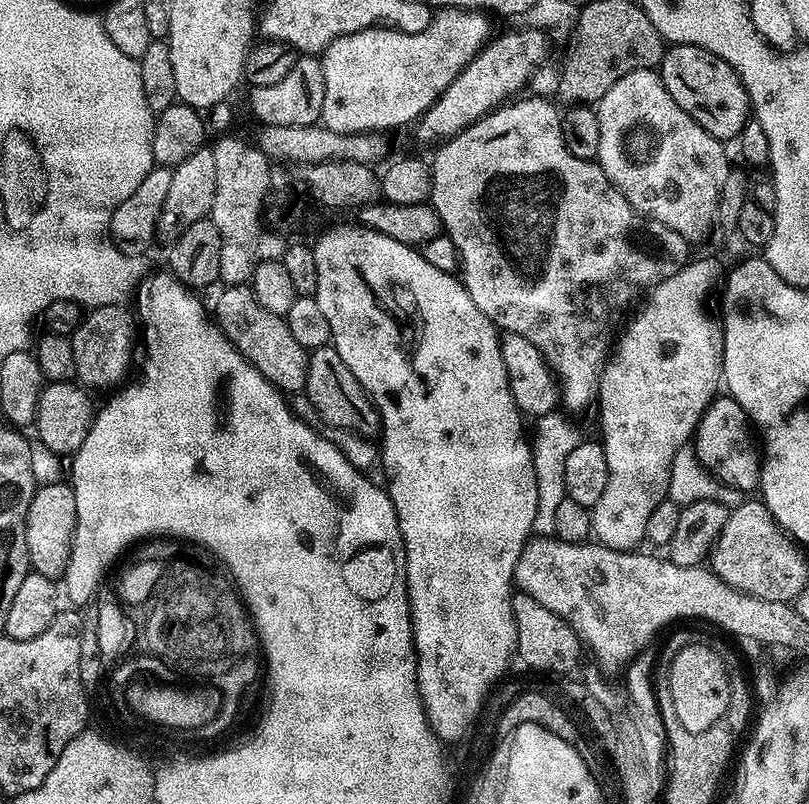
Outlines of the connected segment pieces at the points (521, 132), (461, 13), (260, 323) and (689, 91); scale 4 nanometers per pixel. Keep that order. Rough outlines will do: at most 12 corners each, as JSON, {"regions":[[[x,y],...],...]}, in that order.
{"regions":[[[561,109],[441,143],[430,203],[464,289],[572,412],[624,311],[690,259]],[[480,10],[437,11],[322,53],[335,132],[419,121],[488,43]],[[248,284],[221,289],[216,327],[281,393],[309,353]],[[674,44],[658,65],[670,98],[718,141],[750,119],[740,75]]]}

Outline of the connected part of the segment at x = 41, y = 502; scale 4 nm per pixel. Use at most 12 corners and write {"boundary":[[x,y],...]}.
{"boundary":[[71,483],[41,484],[26,514],[31,571],[59,581],[76,533]]}

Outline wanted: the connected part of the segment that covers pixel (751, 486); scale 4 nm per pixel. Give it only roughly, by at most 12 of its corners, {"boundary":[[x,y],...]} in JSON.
{"boundary":[[717,395],[694,431],[696,456],[741,494],[760,486],[746,410]]}

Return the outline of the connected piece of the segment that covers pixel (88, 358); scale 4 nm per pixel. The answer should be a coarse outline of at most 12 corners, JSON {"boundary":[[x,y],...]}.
{"boundary":[[91,309],[72,333],[75,379],[89,390],[125,383],[133,313]]}

